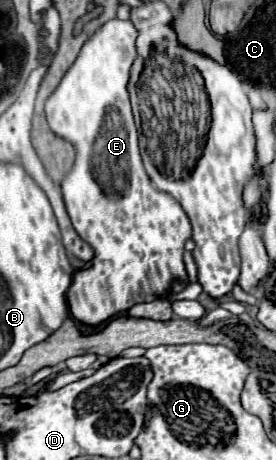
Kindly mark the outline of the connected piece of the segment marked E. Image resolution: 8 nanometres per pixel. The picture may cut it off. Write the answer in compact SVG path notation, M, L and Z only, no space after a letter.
M108 20L80 50L76 62L60 80L58 88L46 100L44 112L50 130L70 142L76 150L72 170L62 180L62 194L72 226L78 236L94 250L88 268L74 272L74 282L66 294L70 316L84 326L98 326L110 318L128 312L142 302L154 302L172 290L174 282L186 282L182 260L184 242L192 236L192 226L182 206L170 196L156 190L142 166L138 150L138 132L132 120L128 100L128 72L136 58L136 30L130 20Z

